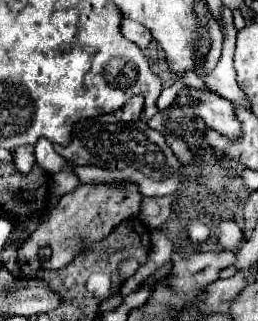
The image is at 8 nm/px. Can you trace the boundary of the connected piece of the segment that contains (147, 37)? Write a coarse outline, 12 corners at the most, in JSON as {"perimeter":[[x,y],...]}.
{"perimeter":[[122,20],[122,34],[142,50],[152,42],[150,30]]}

